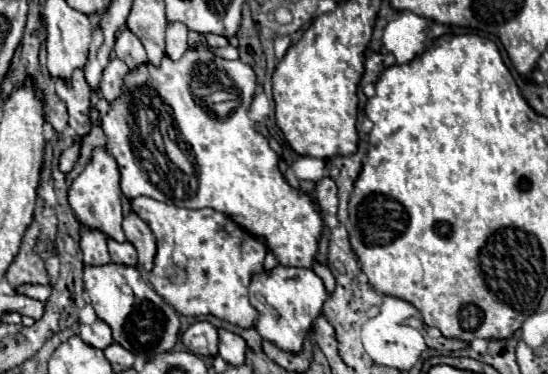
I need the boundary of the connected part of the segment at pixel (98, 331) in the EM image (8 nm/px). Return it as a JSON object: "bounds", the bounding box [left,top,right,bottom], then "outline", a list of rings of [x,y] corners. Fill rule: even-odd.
{"bounds":[79,318,113,350],"outline":[[[99,318],[91,326],[81,326],[79,336],[83,338],[83,342],[87,342],[87,344],[99,348],[99,350],[103,350],[103,348],[113,344],[111,328],[103,320],[99,320]]]}

